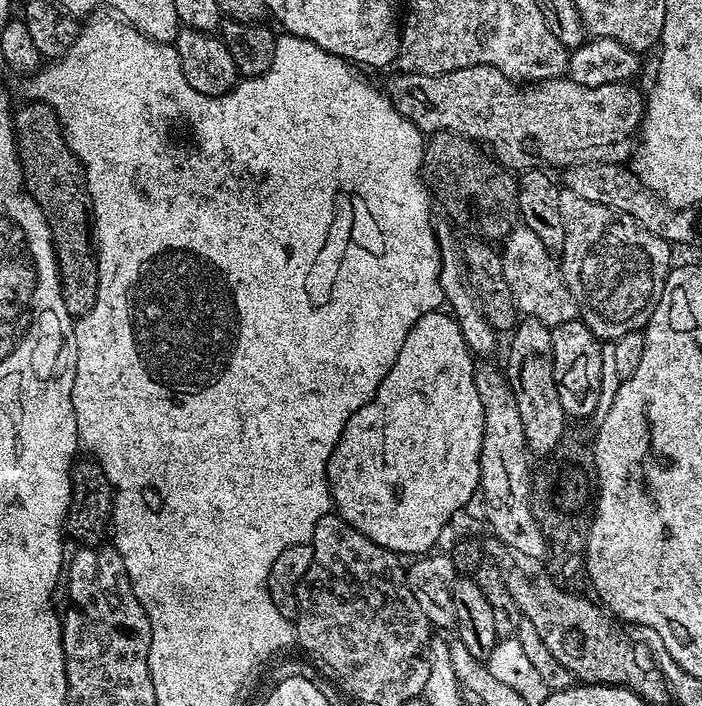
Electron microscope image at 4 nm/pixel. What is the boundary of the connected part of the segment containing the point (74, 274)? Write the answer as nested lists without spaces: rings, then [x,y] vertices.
[[[40,100],[24,102],[24,105],[14,112],[14,127],[16,129],[16,148],[20,152],[20,165],[24,171],[24,187],[28,195],[33,196],[50,226],[52,245],[56,251],[56,269],[60,271],[60,293],[64,295],[66,310],[74,318],[83,318],[91,312],[98,298],[98,266],[94,247],[94,221],[90,215],[90,199],[86,191],[84,167],[72,153],[68,140],[64,136],[64,127],[55,110]]]

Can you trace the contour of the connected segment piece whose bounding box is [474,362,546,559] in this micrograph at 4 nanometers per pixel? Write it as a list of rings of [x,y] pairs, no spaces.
[[[492,362],[475,365],[474,382],[478,386],[478,398],[482,398],[484,433],[480,447],[480,486],[486,498],[486,524],[492,527],[491,535],[506,546],[541,559],[545,555],[544,535],[537,526],[530,507],[532,502],[533,473],[528,472],[530,453],[522,426],[522,414],[518,414],[516,393],[503,367]]]

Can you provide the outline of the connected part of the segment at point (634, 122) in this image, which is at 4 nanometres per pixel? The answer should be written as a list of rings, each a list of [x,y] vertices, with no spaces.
[[[485,64],[459,68],[437,76],[405,71],[401,71],[399,75],[389,82],[386,95],[415,128],[425,134],[452,132],[454,135],[474,138],[475,143],[480,146],[489,144],[492,147],[491,155],[496,160],[516,170],[567,170],[598,164],[623,165],[633,159],[640,125],[644,122],[646,96],[632,82],[591,88],[567,78],[557,78],[538,80],[521,86],[502,74],[502,70]]]

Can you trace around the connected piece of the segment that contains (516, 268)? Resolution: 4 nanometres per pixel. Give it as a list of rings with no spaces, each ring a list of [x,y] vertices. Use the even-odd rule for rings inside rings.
[[[516,226],[504,237],[502,246],[502,270],[506,274],[506,286],[510,286],[517,313],[549,326],[577,319],[576,299],[566,286],[561,265],[557,257],[556,260],[552,257],[555,256],[553,249],[542,246],[542,238],[538,238],[534,230]]]

